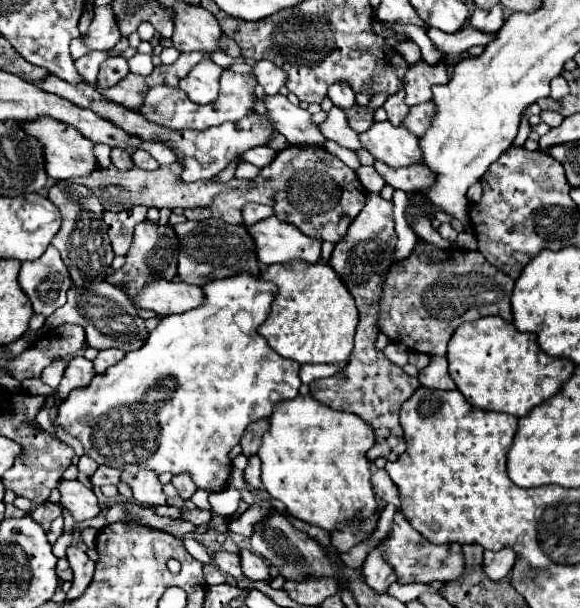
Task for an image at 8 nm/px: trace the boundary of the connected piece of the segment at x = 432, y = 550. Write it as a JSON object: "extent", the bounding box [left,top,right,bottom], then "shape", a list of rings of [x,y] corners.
{"extent":[376,511,464,585],"shape":[[[396,511],[394,523],[390,533],[376,545],[382,551],[382,557],[386,557],[386,563],[396,571],[396,581],[400,585],[408,583],[432,583],[432,581],[454,581],[464,571],[464,559],[462,559],[462,547],[458,543],[450,545],[434,545],[428,539],[424,539],[410,521],[402,515],[402,511]]]}

